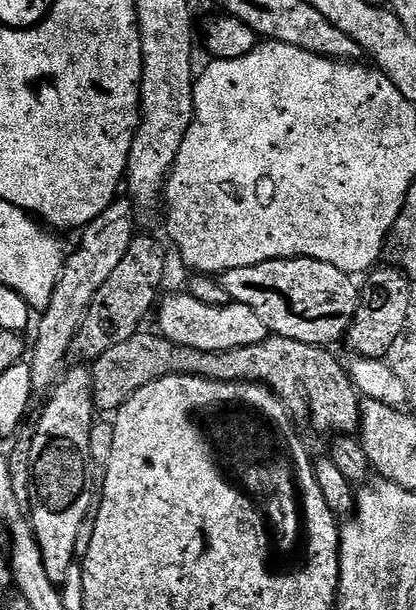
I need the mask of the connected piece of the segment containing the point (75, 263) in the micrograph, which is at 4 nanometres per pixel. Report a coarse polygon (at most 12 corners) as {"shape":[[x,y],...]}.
{"shape":[[129,200],[81,230],[28,361],[49,390],[92,299],[136,236]]}

